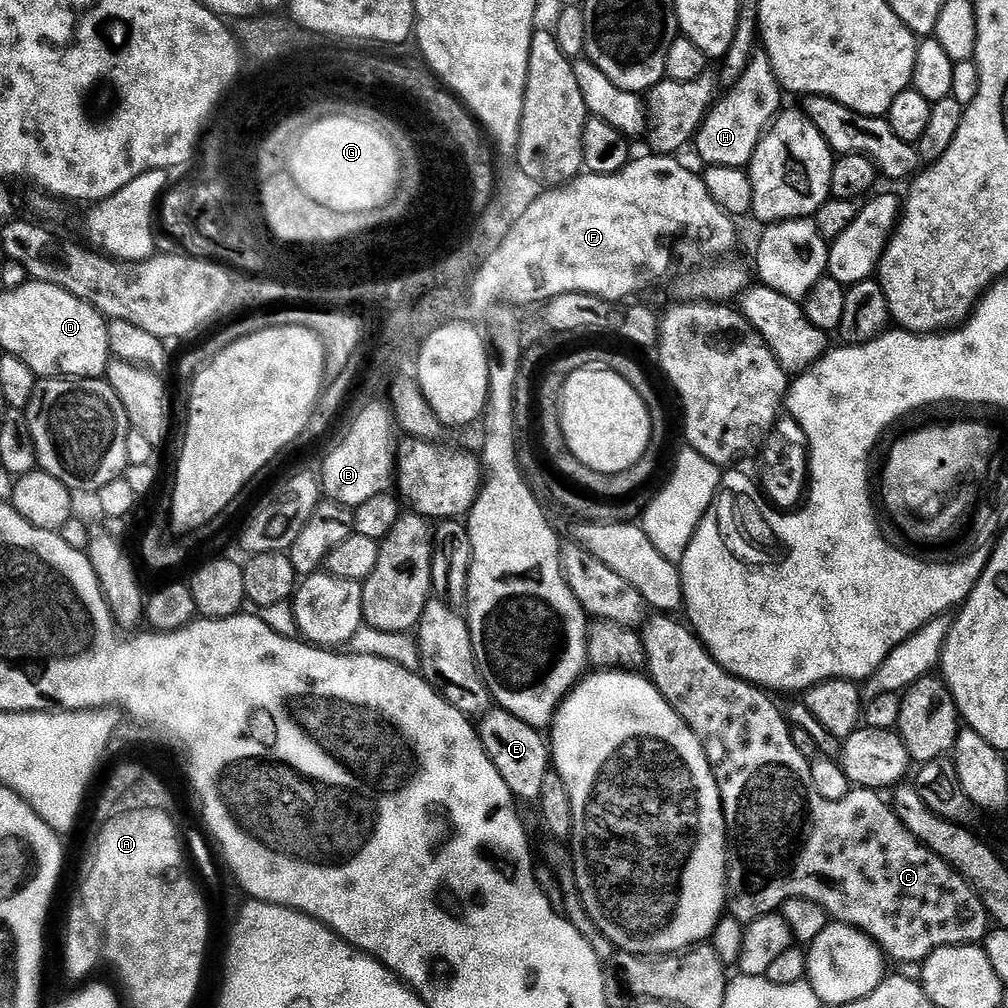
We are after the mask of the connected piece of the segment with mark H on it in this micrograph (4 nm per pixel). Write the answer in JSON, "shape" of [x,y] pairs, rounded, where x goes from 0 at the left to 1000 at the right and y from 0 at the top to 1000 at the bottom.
{"shape":[[[757,50],[747,52],[746,63],[740,65],[732,81],[719,91],[722,92],[718,96],[715,94],[703,107],[694,123],[694,130],[688,136],[688,144],[690,143],[691,153],[699,159],[699,164],[741,168],[760,128],[776,107],[776,88],[764,65],[762,55]]]}

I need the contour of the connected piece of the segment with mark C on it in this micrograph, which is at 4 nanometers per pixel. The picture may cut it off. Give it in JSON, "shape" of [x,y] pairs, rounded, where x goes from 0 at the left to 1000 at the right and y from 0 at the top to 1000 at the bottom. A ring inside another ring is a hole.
{"shape":[[[647,609],[639,616],[634,624],[633,630],[639,642],[639,654],[641,656],[641,667],[651,684],[654,685],[665,696],[665,700],[685,720],[689,730],[694,731],[694,738],[698,742],[700,752],[706,761],[708,772],[714,781],[714,791],[718,801],[718,824],[720,826],[720,840],[722,843],[722,892],[720,901],[724,908],[733,913],[735,917],[743,917],[753,909],[765,909],[774,903],[782,892],[802,892],[813,897],[821,906],[826,914],[834,917],[843,917],[848,921],[854,921],[867,936],[873,939],[874,944],[882,953],[894,952],[897,956],[912,957],[918,949],[935,938],[946,937],[972,937],[982,924],[982,910],[980,900],[974,895],[974,891],[964,881],[964,876],[949,865],[943,857],[939,857],[931,847],[922,843],[920,837],[914,837],[909,828],[893,813],[890,803],[884,797],[876,794],[872,785],[846,781],[834,794],[820,794],[812,788],[812,780],[808,780],[806,771],[806,759],[803,751],[788,740],[786,722],[780,713],[779,707],[774,707],[774,702],[765,694],[757,683],[751,683],[748,679],[741,679],[739,675],[733,675],[731,671],[724,670],[708,652],[698,643],[689,627],[678,614],[667,609]]]}

